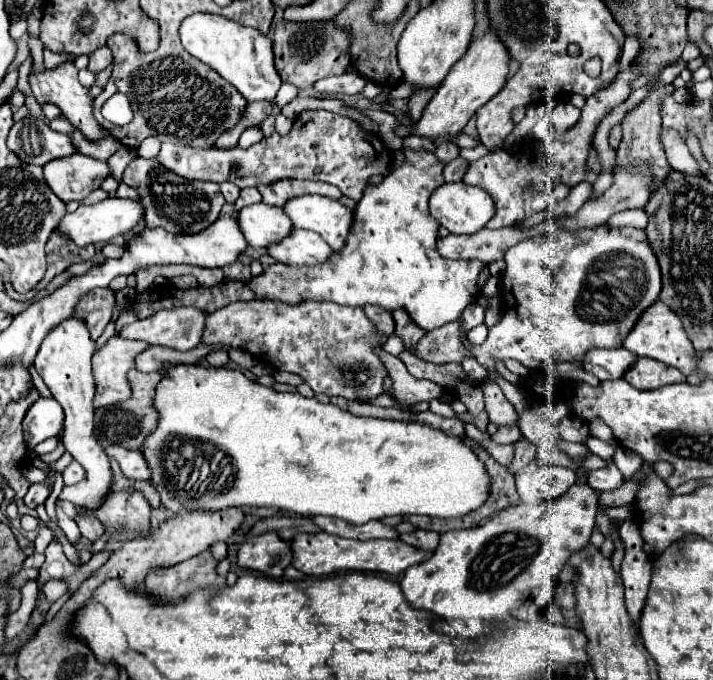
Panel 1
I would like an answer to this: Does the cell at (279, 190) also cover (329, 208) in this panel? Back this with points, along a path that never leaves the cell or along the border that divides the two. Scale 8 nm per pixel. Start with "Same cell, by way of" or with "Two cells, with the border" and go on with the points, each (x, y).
Two cells, with the border (283, 208), (289, 200), (292, 200), (294, 197), (304, 196), (306, 193), (318, 194), (321, 196), (330, 197), (330, 199), (339, 200)

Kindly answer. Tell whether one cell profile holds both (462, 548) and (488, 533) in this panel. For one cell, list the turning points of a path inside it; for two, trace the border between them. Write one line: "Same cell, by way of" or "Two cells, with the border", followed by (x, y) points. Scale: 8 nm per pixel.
Same cell, by way of (462, 546)

